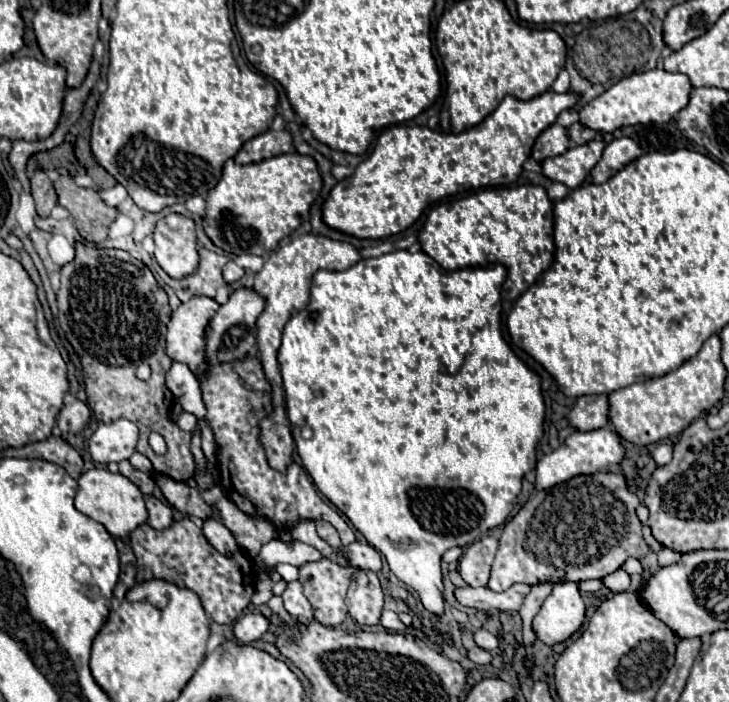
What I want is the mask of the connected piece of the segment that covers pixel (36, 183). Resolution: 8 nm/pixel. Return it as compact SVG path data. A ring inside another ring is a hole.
M37 171L31 177L31 193L33 193L39 217L49 217L51 209L57 205L57 193L53 189L53 183L45 175L45 171Z

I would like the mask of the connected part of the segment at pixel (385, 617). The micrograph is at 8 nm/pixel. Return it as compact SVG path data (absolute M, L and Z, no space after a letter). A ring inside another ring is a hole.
M383 611L383 615L381 615L381 625L383 625L387 631L397 631L397 633L401 633L401 631L405 629L405 625L401 623L401 619L397 617L395 611Z

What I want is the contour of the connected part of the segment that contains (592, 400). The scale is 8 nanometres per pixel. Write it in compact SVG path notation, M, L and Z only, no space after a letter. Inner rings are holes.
M607 395L579 397L567 415L567 421L577 431L593 431L609 427L607 419Z

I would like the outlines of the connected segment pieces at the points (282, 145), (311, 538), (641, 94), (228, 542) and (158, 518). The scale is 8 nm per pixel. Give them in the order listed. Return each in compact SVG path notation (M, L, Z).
M265 131L253 139L249 139L239 153L235 155L237 163L257 163L275 155L291 153L293 151L293 141L289 131Z
M307 519L307 521L297 521L297 523L291 525L289 533L291 533L293 539L299 539L299 541L303 541L303 543L307 543L307 545L317 547L317 549L319 549L325 557L329 557L331 561L335 561L335 563L339 563L339 565L347 565L347 561L345 561L345 557L339 553L339 549L329 547L329 545L317 535L313 521L309 521L309 519Z
M651 69L645 73L635 73L605 93L589 101L579 111L579 123L597 131L597 133L613 133L625 125L639 125L639 123L667 123L673 119L689 101L691 83L689 77L683 73L669 73L665 69Z
M207 519L205 525L203 525L203 533L207 537L207 541L219 551L219 553L225 553L225 557L229 557L229 553L237 553L239 551L239 545L235 541L235 537L231 535L231 531L221 525L219 521L215 519Z
M147 497L145 499L145 505L147 505L147 523L153 527L153 529L165 529L173 523L173 511L169 505L161 503L159 499L155 497Z

